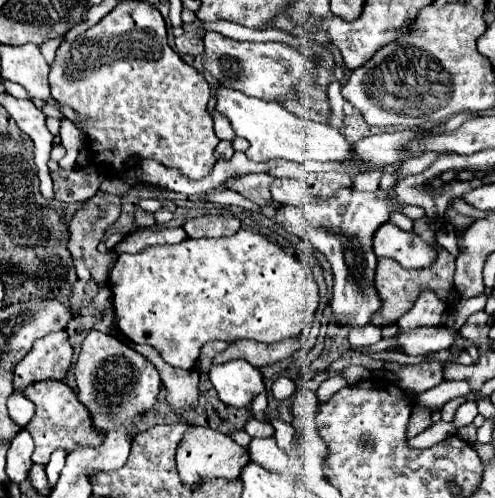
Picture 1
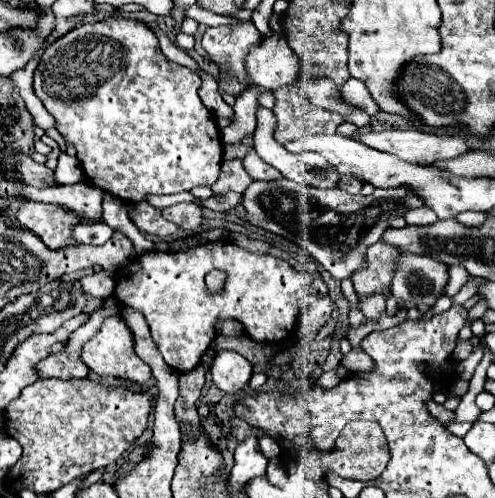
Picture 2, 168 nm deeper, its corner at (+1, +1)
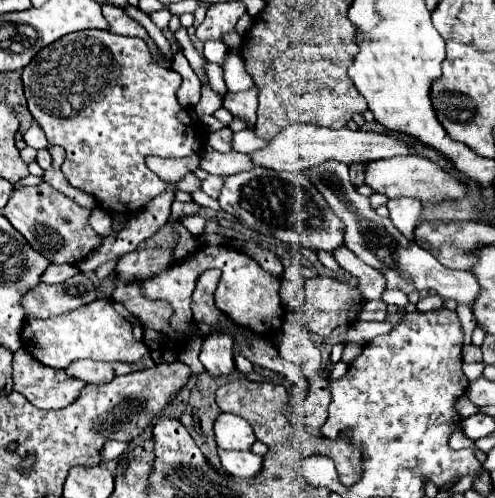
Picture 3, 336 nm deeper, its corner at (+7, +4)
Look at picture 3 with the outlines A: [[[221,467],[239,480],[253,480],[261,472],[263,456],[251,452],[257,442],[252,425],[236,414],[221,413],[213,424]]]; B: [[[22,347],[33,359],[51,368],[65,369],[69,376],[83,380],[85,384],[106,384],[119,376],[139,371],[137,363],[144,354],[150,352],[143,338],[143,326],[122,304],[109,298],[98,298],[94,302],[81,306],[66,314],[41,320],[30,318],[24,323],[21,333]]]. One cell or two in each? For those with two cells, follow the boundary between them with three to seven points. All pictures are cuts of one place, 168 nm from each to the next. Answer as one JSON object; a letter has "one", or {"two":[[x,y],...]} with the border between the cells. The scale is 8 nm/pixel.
{"A":{"two":[[219,449],[235,450],[250,451]]},"B":{"two":[[136,364],[80,358],[72,361],[65,369]]}}

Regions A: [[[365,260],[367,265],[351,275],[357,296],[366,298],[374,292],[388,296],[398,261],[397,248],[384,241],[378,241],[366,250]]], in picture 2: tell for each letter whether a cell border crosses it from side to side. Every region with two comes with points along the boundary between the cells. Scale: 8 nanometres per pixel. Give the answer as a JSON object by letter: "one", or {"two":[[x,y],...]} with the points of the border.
{"A":"one"}

